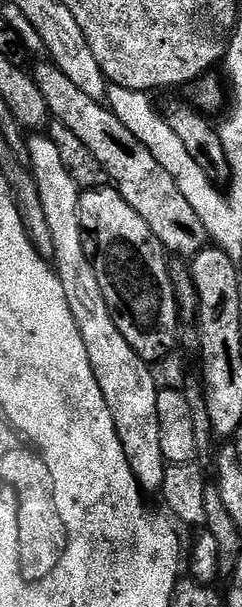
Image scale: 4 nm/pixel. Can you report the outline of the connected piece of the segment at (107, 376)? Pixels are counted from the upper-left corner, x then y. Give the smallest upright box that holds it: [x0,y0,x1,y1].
[24,134,168,493]

